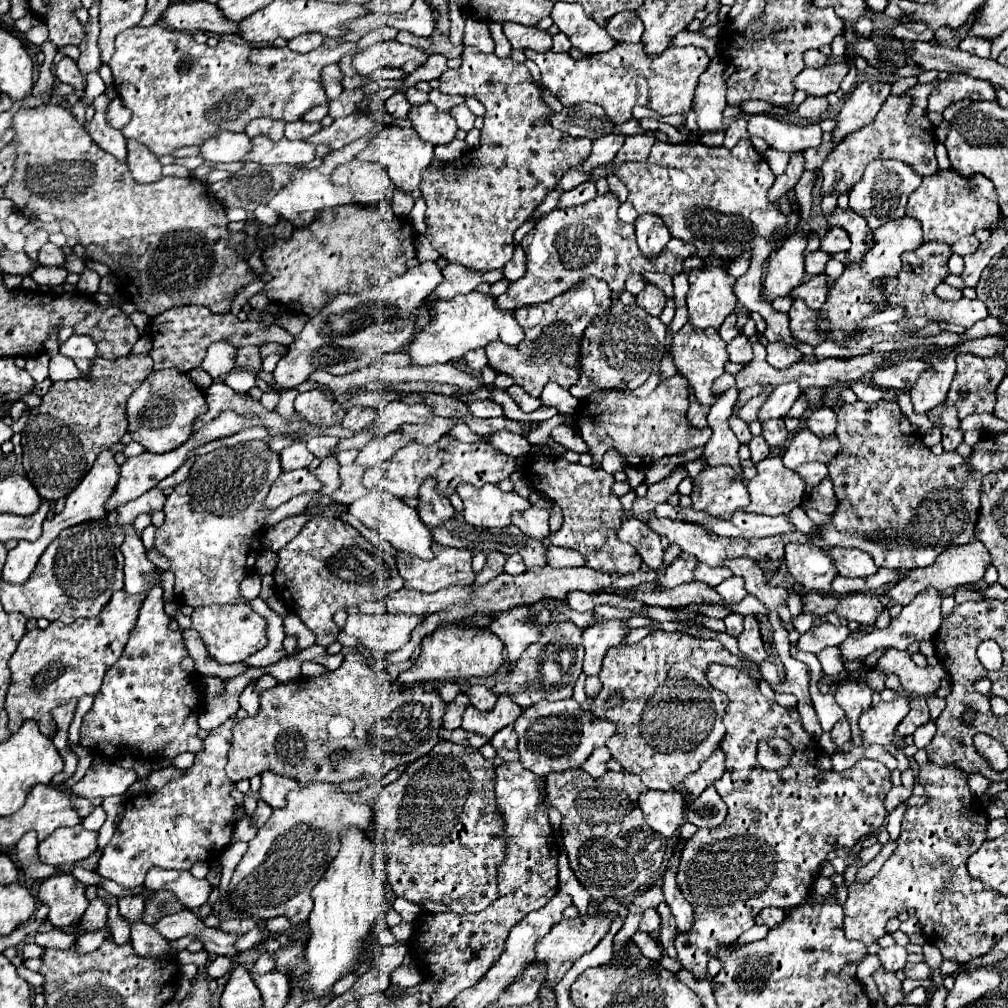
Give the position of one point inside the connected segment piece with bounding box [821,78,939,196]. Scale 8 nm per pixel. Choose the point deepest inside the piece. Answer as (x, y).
(901, 131)

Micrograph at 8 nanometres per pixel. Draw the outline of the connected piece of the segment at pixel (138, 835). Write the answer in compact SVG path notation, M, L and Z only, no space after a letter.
M237 716L211 730L203 740L205 748L197 752L195 764L181 778L167 782L159 792L137 796L137 802L127 804L123 820L119 822L111 842L103 848L97 868L101 878L109 878L125 890L133 890L143 886L145 874L155 866L189 870L199 860L207 862L209 851L213 860L223 854L237 822L233 816L237 804L231 798L235 784L229 782L225 774L235 724L239 724Z

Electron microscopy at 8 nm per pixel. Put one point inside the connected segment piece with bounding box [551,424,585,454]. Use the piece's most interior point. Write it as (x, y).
(564, 434)

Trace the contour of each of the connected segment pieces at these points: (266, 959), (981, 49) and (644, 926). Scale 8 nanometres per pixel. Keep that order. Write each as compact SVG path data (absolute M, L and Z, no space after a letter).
M262 953L252 968L252 976L263 975L275 968L275 960L272 953Z
M967 34L961 40L959 48L965 50L965 52L969 52L969 54L975 54L975 56L989 56L991 54L991 40L989 38L981 38L981 36Z
M653 908L645 910L645 916L641 920L641 928L639 930L653 932L653 930L659 930L659 928L661 928L661 916L659 916L659 912L653 910Z

